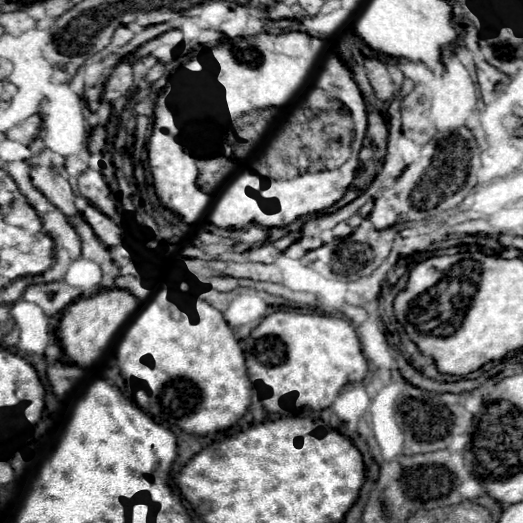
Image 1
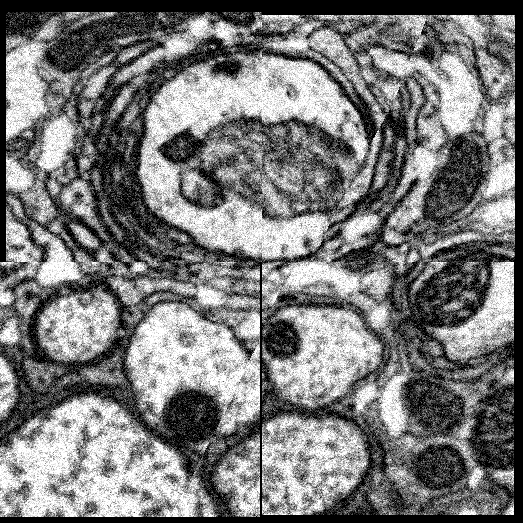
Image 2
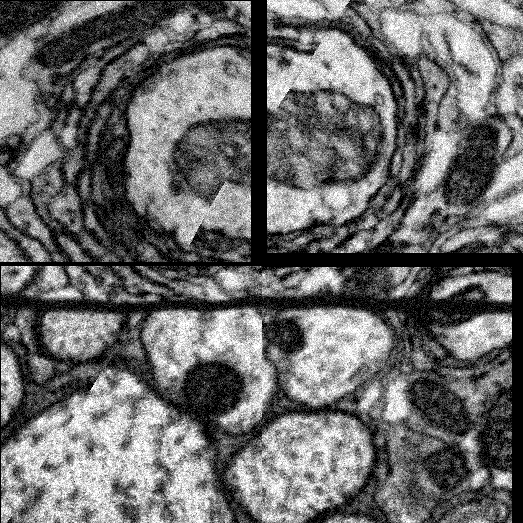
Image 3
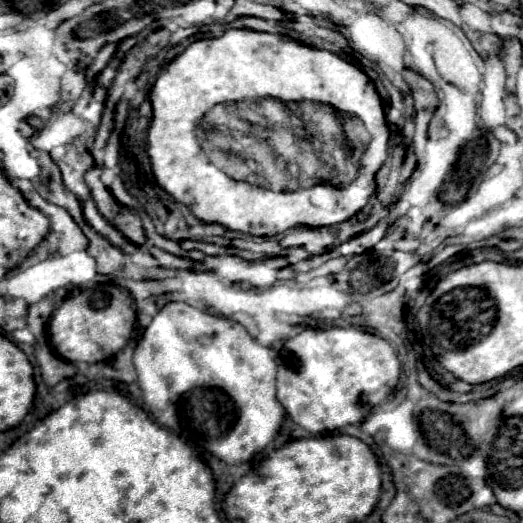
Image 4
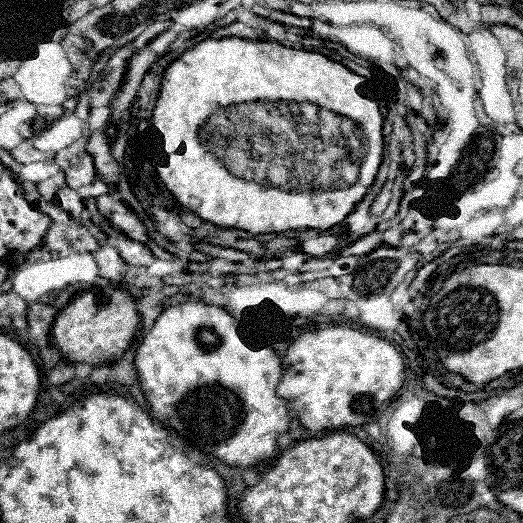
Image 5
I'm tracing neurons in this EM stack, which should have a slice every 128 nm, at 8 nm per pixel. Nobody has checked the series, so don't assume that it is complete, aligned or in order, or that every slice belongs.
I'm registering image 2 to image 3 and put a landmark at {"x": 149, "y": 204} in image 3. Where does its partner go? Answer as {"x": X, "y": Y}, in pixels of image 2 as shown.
{"x": 168, "y": 199}

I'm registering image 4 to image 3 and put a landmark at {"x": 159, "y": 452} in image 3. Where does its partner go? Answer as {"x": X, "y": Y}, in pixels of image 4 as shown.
{"x": 150, "y": 475}

